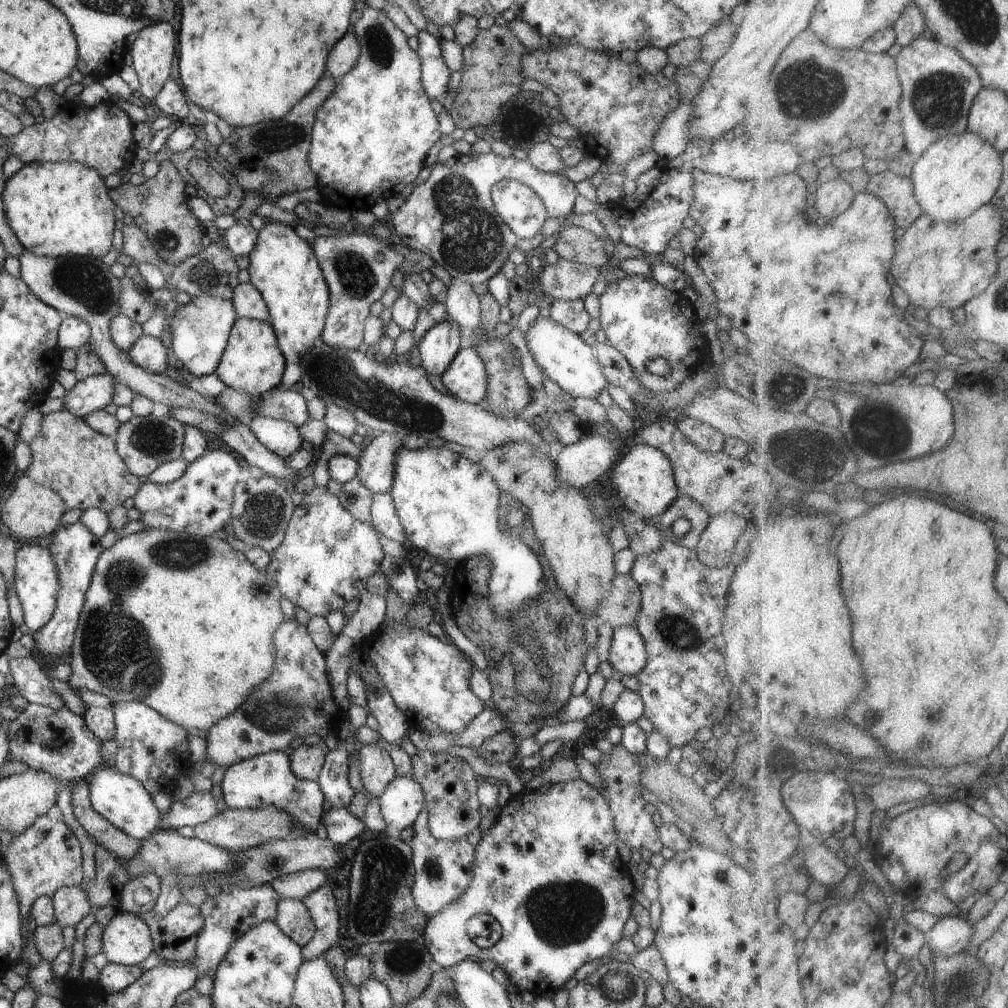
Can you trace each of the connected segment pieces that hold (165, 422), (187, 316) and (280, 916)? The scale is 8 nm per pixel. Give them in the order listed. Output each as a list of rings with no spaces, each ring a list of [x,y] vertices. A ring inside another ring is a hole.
[[[148,414],[144,417],[134,416],[126,423],[122,423],[112,437],[118,455],[122,458],[129,472],[136,477],[147,478],[156,468],[166,462],[181,457],[184,439],[184,425],[168,414],[156,417]]]
[[[200,294],[192,298],[188,304],[180,305],[174,318],[168,324],[172,326],[170,350],[180,361],[180,366],[198,379],[215,373],[220,358],[226,350],[232,326],[237,319],[231,300],[220,298],[220,296]]]
[[[280,899],[274,922],[301,948],[312,940],[315,934],[315,925],[310,918],[308,908],[300,900]]]

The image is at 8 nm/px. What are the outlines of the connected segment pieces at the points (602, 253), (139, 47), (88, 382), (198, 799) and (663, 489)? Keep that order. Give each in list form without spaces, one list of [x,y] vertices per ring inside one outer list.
[[[565,226],[558,233],[552,250],[560,256],[560,259],[599,270],[608,260],[612,260],[606,252],[603,240],[596,234],[576,226]]]
[[[167,22],[147,25],[129,44],[132,69],[139,79],[139,90],[152,101],[168,82],[176,54],[176,34]]]
[[[109,374],[78,381],[74,388],[67,390],[62,399],[63,408],[78,418],[103,410],[112,403],[114,382]]]
[[[194,791],[186,800],[175,800],[170,810],[162,814],[160,826],[172,831],[184,826],[194,829],[198,824],[208,822],[220,811],[212,792]]]
[[[639,442],[630,448],[610,470],[609,486],[618,498],[622,499],[626,510],[636,512],[642,520],[650,520],[659,514],[664,514],[670,504],[679,497],[672,464],[666,456],[648,444]]]

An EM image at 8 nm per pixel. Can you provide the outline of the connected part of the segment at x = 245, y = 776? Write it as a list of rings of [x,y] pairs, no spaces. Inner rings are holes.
[[[284,751],[268,752],[247,760],[240,760],[228,767],[221,783],[222,794],[228,809],[254,809],[274,806],[288,812],[311,834],[322,833],[321,817],[324,796],[318,781],[299,780],[290,767],[289,756]]]

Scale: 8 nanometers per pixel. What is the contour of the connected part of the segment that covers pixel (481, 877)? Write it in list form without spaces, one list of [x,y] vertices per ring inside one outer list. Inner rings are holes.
[[[577,779],[572,780],[572,782],[560,782],[559,784],[554,784],[550,787],[550,790],[548,792],[542,794],[542,792],[534,791],[534,790],[526,790],[526,792],[520,792],[519,794],[512,795],[511,798],[508,800],[508,805],[504,806],[504,808],[501,808],[500,814],[498,814],[498,818],[494,824],[492,824],[491,828],[488,828],[488,830],[483,832],[482,839],[479,840],[479,844],[475,846],[475,862],[474,866],[472,866],[472,880],[470,882],[470,886],[468,886],[468,889],[466,890],[466,893],[460,900],[456,900],[454,904],[450,904],[450,906],[446,906],[446,908],[442,908],[442,912],[438,912],[438,914],[434,914],[434,916],[429,918],[429,922],[427,923],[426,929],[424,930],[424,934],[421,937],[421,942],[423,946],[426,948],[426,951],[432,956],[432,959],[435,963],[436,967],[439,968],[452,968],[458,962],[462,962],[462,960],[472,959],[480,962],[485,962],[486,960],[490,960],[491,962],[494,962],[498,968],[502,968],[506,974],[508,974],[509,982],[512,984],[515,984],[517,988],[519,988],[520,992],[522,991],[528,991],[529,993],[534,993],[537,995],[546,993],[546,992],[556,992],[558,990],[561,990],[562,988],[565,988],[566,986],[569,986],[575,977],[575,973],[578,971],[578,968],[580,966],[583,966],[584,964],[588,962],[592,962],[592,960],[598,960],[598,958],[604,958],[604,956],[609,956],[614,951],[614,948],[616,948],[616,944],[618,944],[618,941],[620,941],[623,938],[623,931],[624,926],[626,925],[626,920],[630,918],[631,916],[631,910],[632,905],[636,902],[634,895],[637,892],[634,884],[634,880],[630,874],[629,868],[625,863],[620,859],[620,855],[618,853],[618,846],[621,844],[620,840],[618,840],[618,836],[616,835],[616,830],[614,829],[614,820],[612,815],[612,810],[610,809],[610,806],[608,805],[608,802],[606,802],[606,798],[602,796],[602,794],[597,790],[597,788],[593,787],[592,785],[588,785],[584,780]],[[476,914],[490,914],[490,916],[494,916],[496,920],[498,920],[498,924],[502,926],[502,938],[492,946],[490,949],[479,949],[474,942],[472,942],[472,938],[468,936],[467,933],[467,926],[468,920],[472,918],[472,916],[476,916]]]

